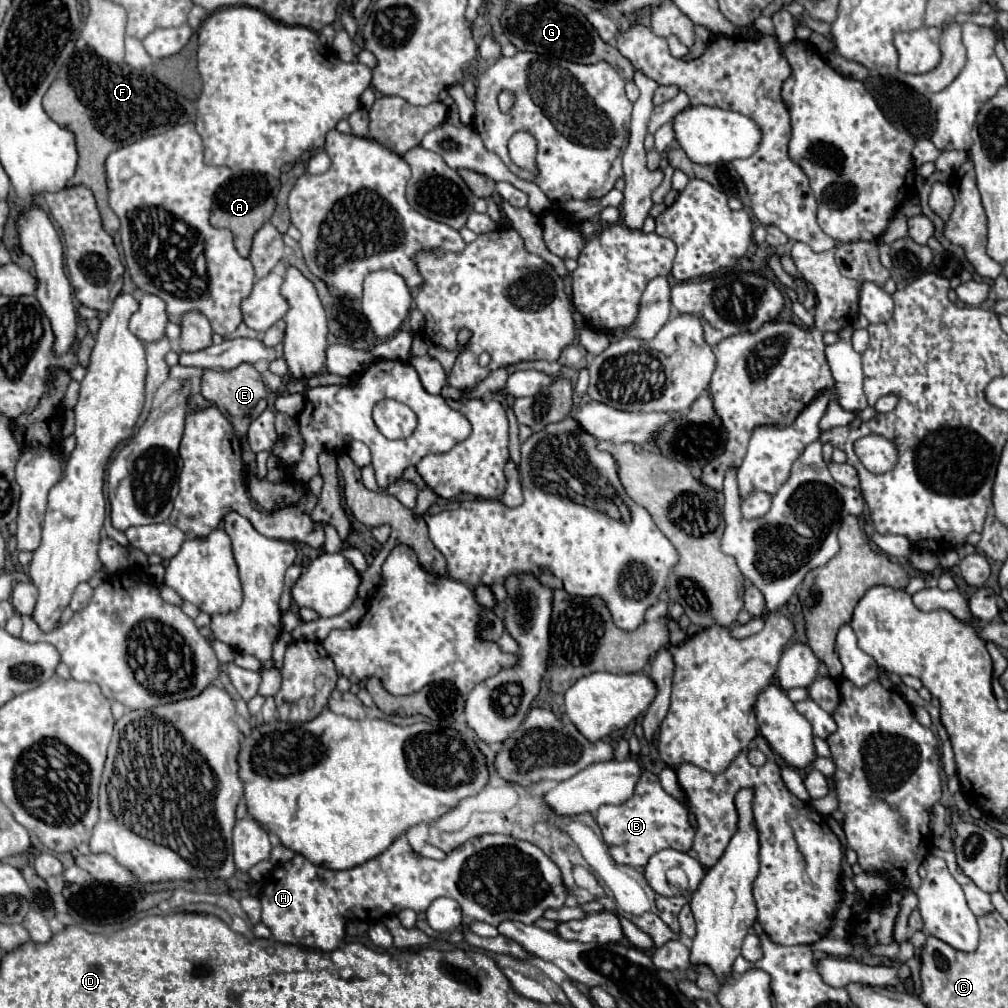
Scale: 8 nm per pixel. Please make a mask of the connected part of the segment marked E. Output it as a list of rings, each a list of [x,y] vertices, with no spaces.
[[[243,363],[243,365],[239,365],[231,371],[205,371],[203,381],[201,381],[201,393],[203,393],[205,399],[213,401],[219,409],[221,409],[221,403],[223,403],[223,415],[235,427],[235,435],[239,439],[247,435],[249,423],[267,407],[265,383],[259,375],[259,371],[249,363]]]

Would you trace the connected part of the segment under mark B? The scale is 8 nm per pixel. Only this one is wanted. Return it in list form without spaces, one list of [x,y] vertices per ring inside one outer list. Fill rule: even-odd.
[[[649,771],[641,775],[635,793],[629,801],[625,801],[623,805],[603,805],[597,811],[595,819],[601,827],[611,857],[619,865],[629,867],[645,867],[649,857],[661,849],[689,851],[695,837],[695,829],[689,823],[685,805],[669,793],[665,793],[665,789],[659,783],[659,777]]]

